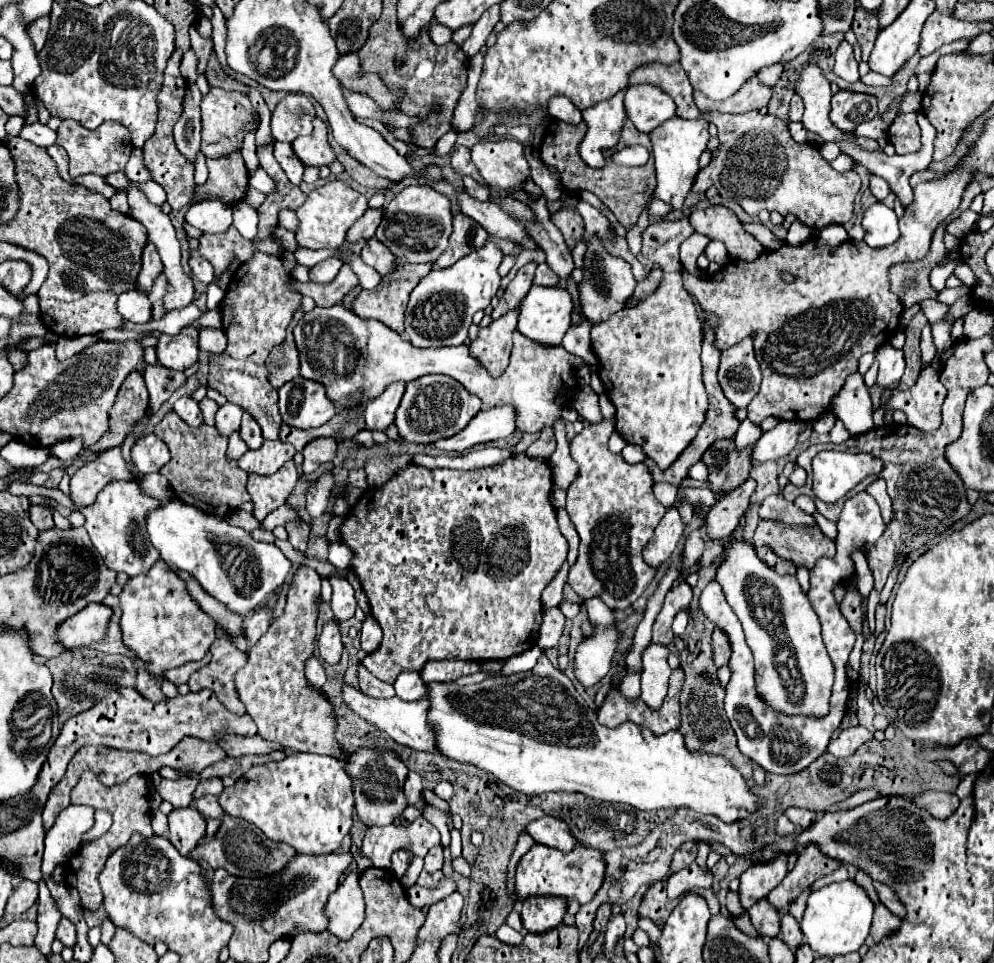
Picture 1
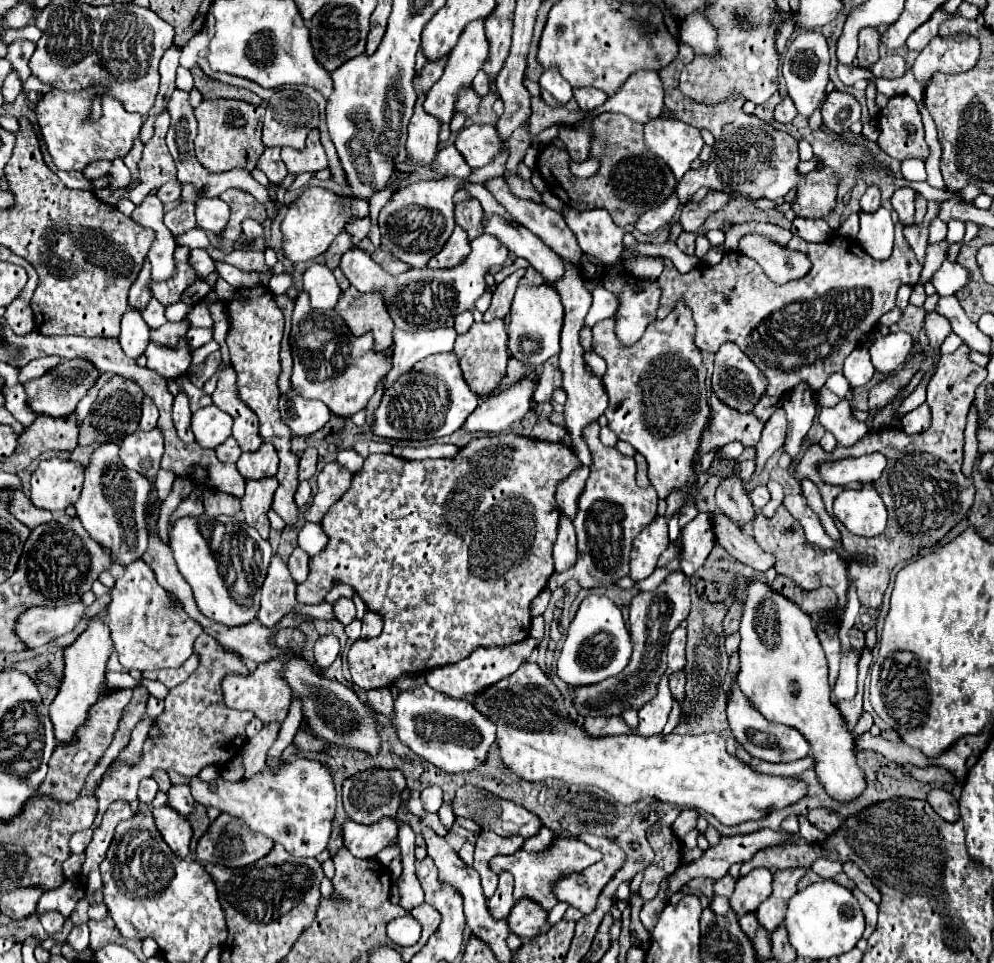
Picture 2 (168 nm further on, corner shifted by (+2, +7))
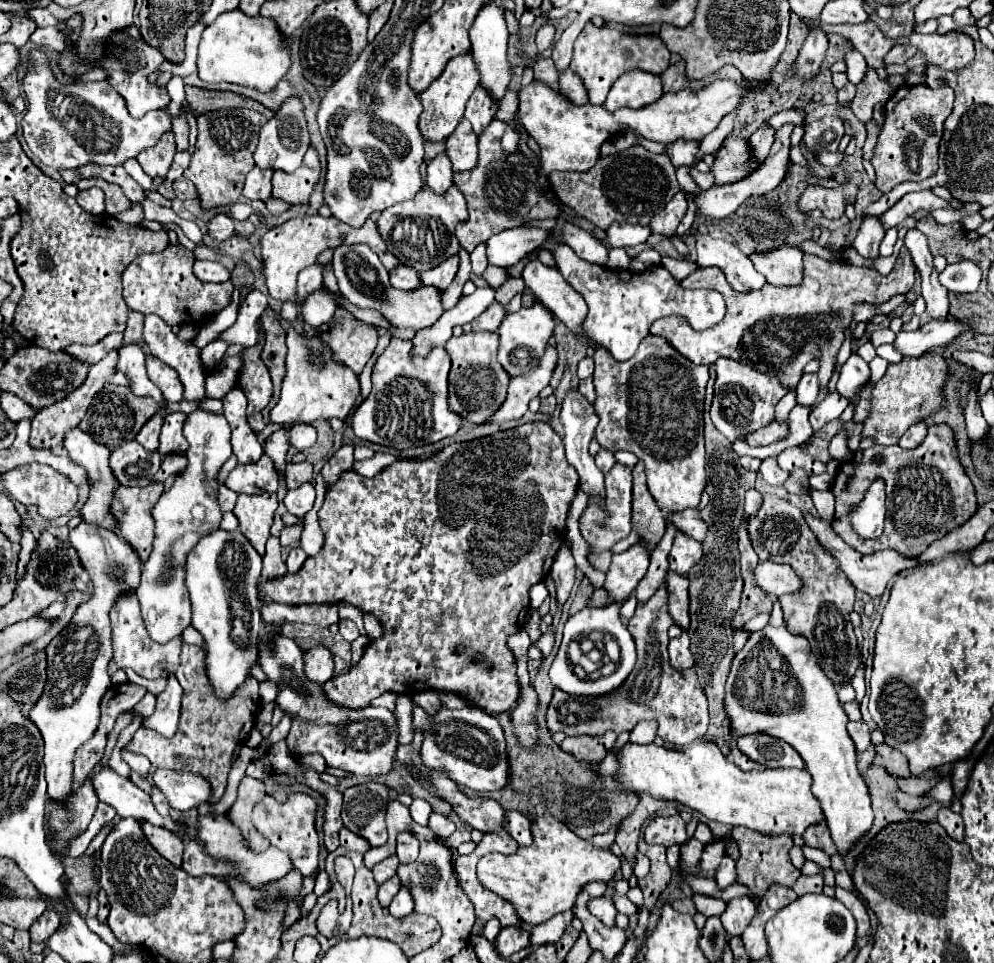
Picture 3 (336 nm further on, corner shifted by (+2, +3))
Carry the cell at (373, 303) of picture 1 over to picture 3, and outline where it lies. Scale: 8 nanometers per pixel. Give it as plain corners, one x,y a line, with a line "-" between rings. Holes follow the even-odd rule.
339,306
331,322
323,324
319,330
321,338
331,346
333,356
353,368
353,372
361,374
375,352
379,340
377,326
357,320
349,310

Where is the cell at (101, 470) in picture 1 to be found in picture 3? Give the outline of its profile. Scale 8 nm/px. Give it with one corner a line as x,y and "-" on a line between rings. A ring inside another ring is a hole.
25,464
25,466
17,466
9,472
5,472
3,476
5,488
11,494
11,498
15,498
21,504
35,504
39,514
47,520
59,518
63,514
69,514
73,510
73,506
77,504
77,486
61,472
57,472
51,466
45,464

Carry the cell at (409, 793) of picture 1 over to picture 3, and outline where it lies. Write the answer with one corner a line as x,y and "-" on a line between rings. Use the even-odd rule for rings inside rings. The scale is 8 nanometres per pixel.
401,886
401,890
397,892
397,896
393,898
393,902
389,904
389,914
393,914
395,918
403,918
407,914
411,914
415,908
415,902
413,902
413,896
411,896
411,890

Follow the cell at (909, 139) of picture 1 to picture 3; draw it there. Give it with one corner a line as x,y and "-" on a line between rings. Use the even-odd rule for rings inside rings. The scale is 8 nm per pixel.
901,86
885,104
885,122
871,160
881,192
889,192
895,184
905,180
925,180
937,172
937,146
943,134
943,122
951,114
955,94
949,88
937,88
941,94
929,86

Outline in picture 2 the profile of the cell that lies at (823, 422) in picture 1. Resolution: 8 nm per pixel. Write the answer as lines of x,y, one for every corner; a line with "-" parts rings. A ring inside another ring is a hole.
841,400
833,408
823,408
819,414
819,422
831,432
837,440
837,445
849,447
868,433
869,428
865,422
853,418
851,406
847,400

